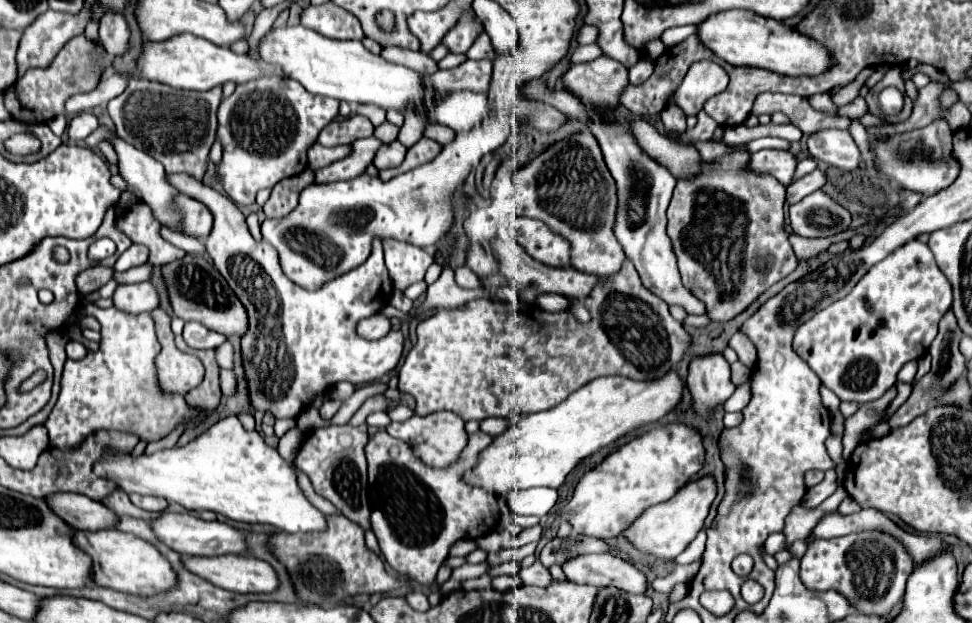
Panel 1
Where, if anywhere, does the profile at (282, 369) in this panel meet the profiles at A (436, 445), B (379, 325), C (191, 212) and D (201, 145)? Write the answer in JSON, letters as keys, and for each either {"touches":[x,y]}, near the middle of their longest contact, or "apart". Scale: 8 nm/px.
{"A":"apart","B":{"touches":[365,337]},"C":{"touches":[206,207]},"D":{"touches":[187,174]}}

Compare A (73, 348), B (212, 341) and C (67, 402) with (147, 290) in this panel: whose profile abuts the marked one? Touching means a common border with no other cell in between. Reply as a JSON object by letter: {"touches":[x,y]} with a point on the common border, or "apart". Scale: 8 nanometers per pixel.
{"A":"apart","B":"apart","C":{"touches":[130,312]}}

